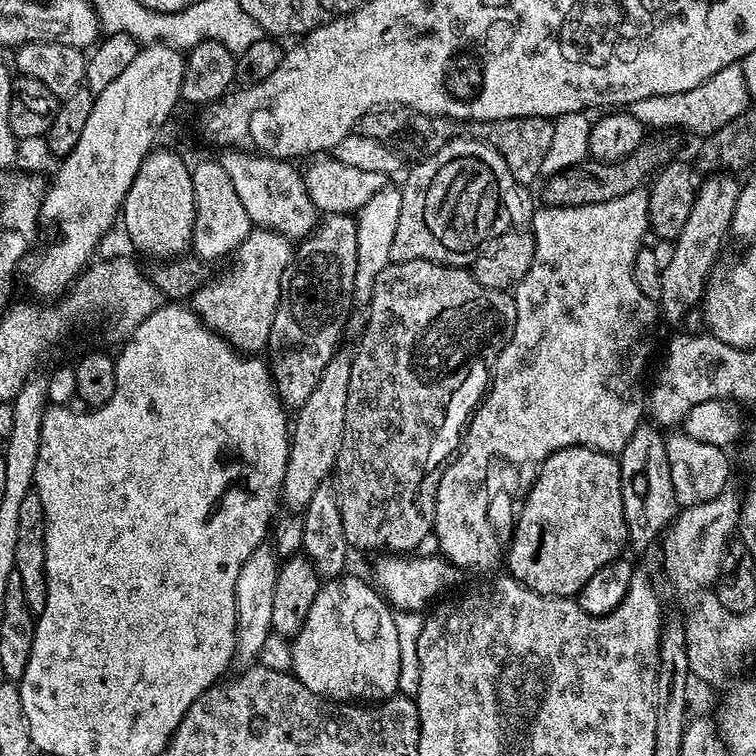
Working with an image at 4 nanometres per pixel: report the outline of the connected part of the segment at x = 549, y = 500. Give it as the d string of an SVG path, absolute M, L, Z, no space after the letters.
M558 448L556 453L549 453L545 458L531 484L532 489L528 492L528 501L525 502L524 509L521 512L519 509L512 538L506 549L506 564L508 560L507 575L543 596L575 597L582 590L582 586L586 586L586 582L590 582L590 578L594 578L594 574L598 574L598 570L602 570L602 566L606 566L610 561L617 559L623 553L620 551L626 548L629 543L626 518L623 517L622 478L620 477L619 459L613 453L600 452L596 448Z

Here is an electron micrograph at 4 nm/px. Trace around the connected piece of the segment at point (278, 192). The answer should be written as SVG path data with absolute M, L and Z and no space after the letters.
M224 150L219 153L218 163L222 170L226 170L226 175L230 177L230 182L234 190L238 193L238 199L242 206L246 206L246 214L252 220L253 225L269 228L272 233L280 238L287 238L292 242L303 241L304 237L311 235L318 225L318 209L310 198L301 169L295 168L295 163L287 160L276 160L273 156L257 156L251 152L238 152L235 150Z

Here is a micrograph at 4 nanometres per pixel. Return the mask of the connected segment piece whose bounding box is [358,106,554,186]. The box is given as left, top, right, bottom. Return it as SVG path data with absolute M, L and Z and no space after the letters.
M399 106L375 108L366 113L359 122L358 130L366 138L375 138L390 146L404 158L433 156L451 140L481 140L502 154L506 166L510 166L510 174L514 174L517 182L525 186L532 186L536 179L541 179L543 163L554 139L553 121L546 116L515 116L505 120L451 120L445 116L431 116Z

